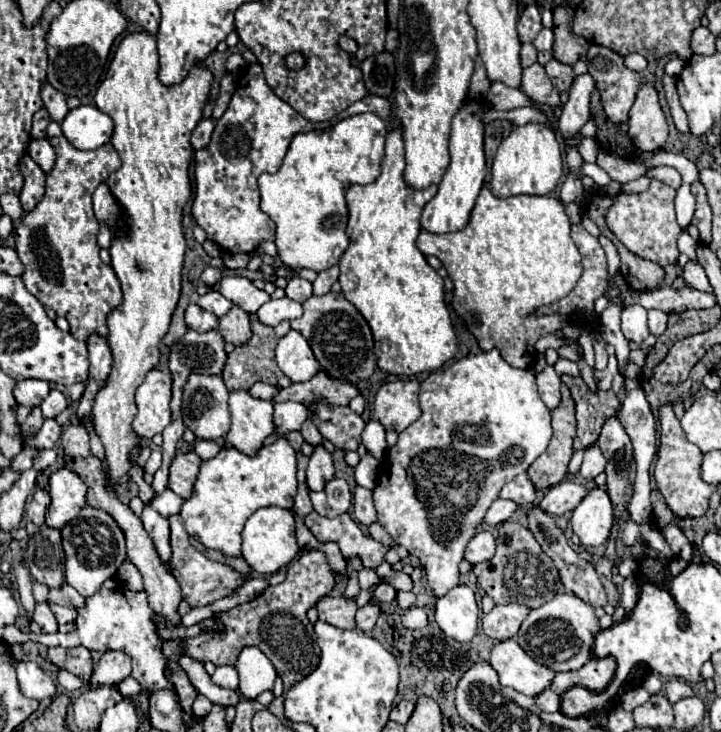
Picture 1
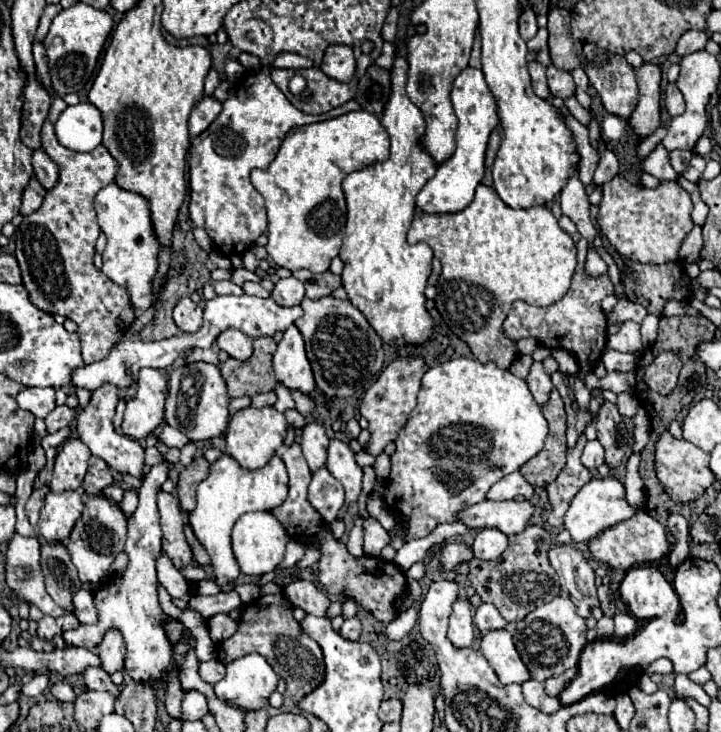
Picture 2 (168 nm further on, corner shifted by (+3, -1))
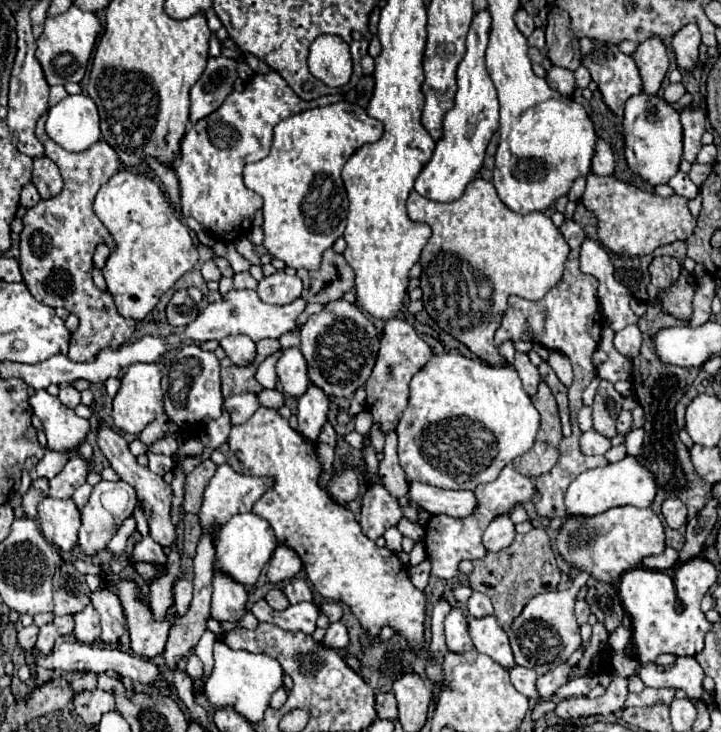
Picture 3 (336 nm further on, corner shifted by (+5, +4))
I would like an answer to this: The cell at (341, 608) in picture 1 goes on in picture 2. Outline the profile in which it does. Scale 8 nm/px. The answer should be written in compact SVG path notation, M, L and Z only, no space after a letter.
M295 580L285 588L285 596L291 600L293 606L305 610L307 614L327 618L327 608L329 608L329 596L313 586L307 580Z

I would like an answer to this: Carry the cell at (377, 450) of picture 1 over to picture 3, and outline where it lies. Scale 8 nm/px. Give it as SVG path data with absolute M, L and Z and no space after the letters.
M365 385L359 387L355 393L353 393L353 399L351 399L351 409L349 409L349 415L357 415L359 411L365 409Z

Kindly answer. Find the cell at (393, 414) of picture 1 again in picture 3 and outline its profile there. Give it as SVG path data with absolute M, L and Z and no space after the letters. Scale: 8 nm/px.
M399 317L385 321L383 335L379 341L379 355L373 367L371 377L367 379L367 411L373 415L373 421L381 425L383 433L395 431L399 417L403 415L409 401L409 381L411 377L431 359L431 347L415 333L415 329Z

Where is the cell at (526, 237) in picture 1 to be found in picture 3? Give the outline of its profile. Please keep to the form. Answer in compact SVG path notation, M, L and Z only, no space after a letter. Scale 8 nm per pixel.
M481 177L473 179L467 185L465 193L451 203L435 203L427 197L421 197L413 189L407 199L407 213L413 221L423 221L433 229L433 235L423 247L423 253L419 257L419 263L423 267L419 287L423 291L421 301L425 305L425 311L445 333L465 343L479 359L493 365L501 363L503 357L493 345L493 333L497 331L499 319L505 313L507 297L519 295L523 299L535 299L535 301L545 297L545 293L561 279L565 259L569 255L569 245L565 243L563 235L545 213L535 211L529 215L521 215L511 211L499 199L493 183Z

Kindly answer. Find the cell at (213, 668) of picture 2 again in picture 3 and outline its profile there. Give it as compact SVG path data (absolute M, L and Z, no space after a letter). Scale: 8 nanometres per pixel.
M195 653L187 655L185 673L187 673L191 679L201 679L201 677L203 677L203 663L201 663L201 659L199 659Z

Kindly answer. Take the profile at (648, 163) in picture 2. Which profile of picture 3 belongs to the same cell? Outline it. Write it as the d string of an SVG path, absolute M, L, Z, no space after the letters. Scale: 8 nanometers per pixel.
M639 93L627 99L623 115L625 135L625 161L633 173L637 173L649 185L667 183L681 165L683 159L683 129L679 111L673 109L663 97Z

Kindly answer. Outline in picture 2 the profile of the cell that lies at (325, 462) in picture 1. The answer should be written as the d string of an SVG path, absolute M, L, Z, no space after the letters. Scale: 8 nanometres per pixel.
M317 420L309 422L303 428L301 448L303 448L303 456L305 456L311 472L317 472L319 468L325 466L325 462L327 462L327 446L329 446L329 438L327 438L325 428L321 426L321 422L317 422Z

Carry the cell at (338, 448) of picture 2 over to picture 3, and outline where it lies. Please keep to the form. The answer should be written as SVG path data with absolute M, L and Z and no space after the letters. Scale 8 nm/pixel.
M329 421L323 425L323 429L321 429L321 433L319 433L317 441L327 443L327 445L331 445L331 447L335 447L335 445L337 445L337 433L335 433L335 429L333 429L333 425L331 425Z

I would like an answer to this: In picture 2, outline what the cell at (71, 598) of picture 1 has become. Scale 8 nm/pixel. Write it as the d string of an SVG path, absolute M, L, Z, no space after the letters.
M81 588L75 596L73 596L73 614L77 616L77 620L81 624L95 624L97 622L97 610L93 604L93 596L89 590Z

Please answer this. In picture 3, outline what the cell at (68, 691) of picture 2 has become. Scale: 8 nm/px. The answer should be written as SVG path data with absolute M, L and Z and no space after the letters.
M85 673L79 679L71 681L71 687L75 693L79 691L95 691L97 689L97 673Z

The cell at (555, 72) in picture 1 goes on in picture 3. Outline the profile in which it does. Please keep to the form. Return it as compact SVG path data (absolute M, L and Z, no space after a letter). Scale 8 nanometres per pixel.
M555 65L547 71L547 83L551 85L551 89L559 91L565 97L569 97L573 93L573 89L575 89L573 71L563 69L563 67L555 67Z

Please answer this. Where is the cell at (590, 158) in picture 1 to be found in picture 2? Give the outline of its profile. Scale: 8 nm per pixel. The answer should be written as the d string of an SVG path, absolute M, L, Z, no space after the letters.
M575 95L567 98L564 103L571 115L574 116L585 127L588 127L590 121L590 112L579 104Z

